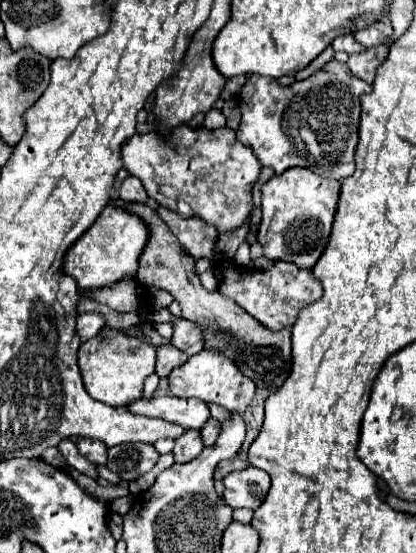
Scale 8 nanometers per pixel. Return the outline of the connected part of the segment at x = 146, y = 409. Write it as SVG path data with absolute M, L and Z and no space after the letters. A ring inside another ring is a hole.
M157 397L157 399L139 399L127 405L131 413L159 417L171 423L181 425L183 429L201 429L211 413L209 405L201 399L179 399L179 397Z

